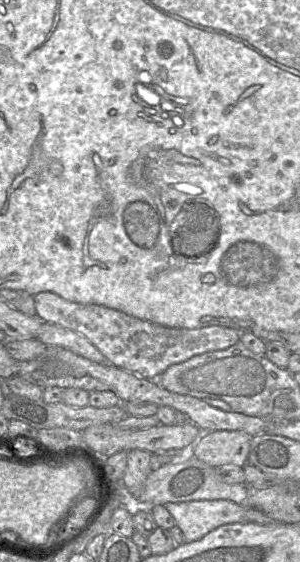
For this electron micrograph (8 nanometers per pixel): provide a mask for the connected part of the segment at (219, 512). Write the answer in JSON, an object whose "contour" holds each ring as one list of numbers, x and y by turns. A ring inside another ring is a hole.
{"contour":[[197,500,179,503,166,503,164,507,174,518,176,526,183,532,185,543,200,540,209,532,226,524,250,523,246,521,246,507,230,500]]}

